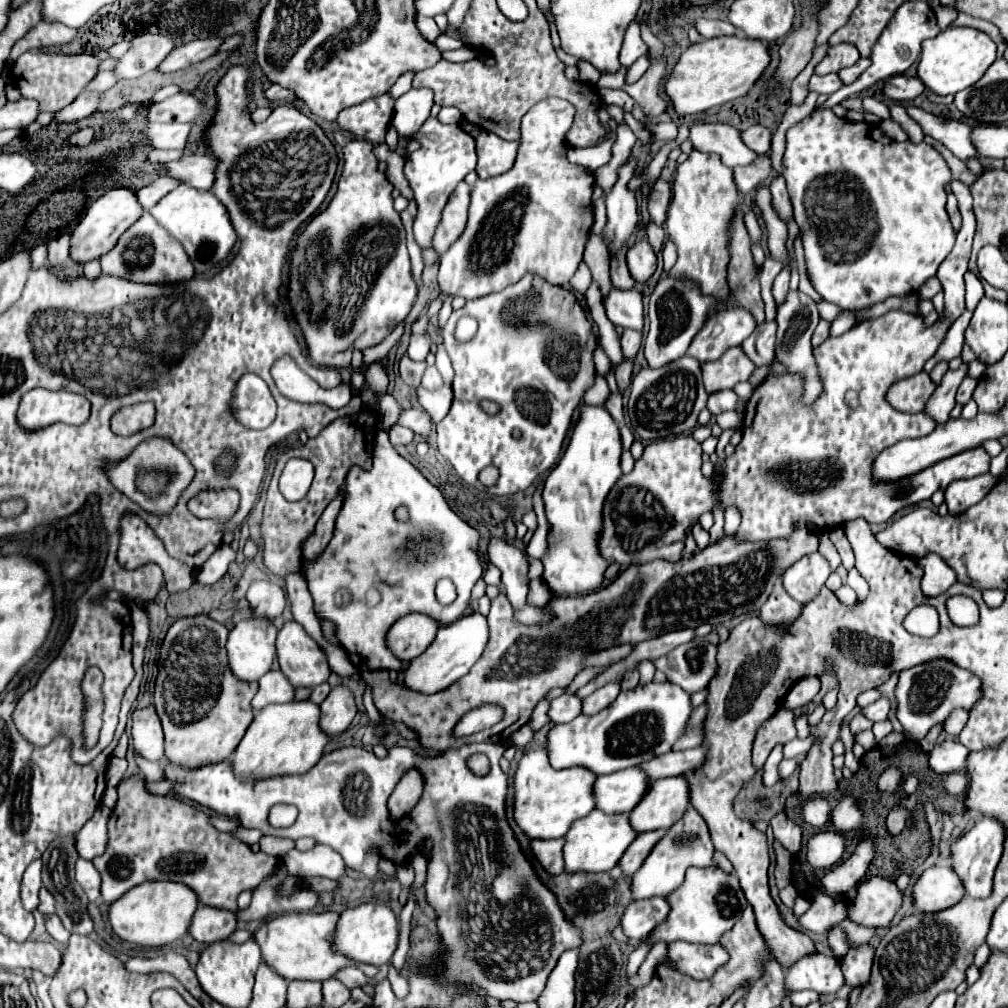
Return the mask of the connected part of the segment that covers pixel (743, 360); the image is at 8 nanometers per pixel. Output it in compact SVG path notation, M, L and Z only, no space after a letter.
M729 348L719 360L715 362L703 362L701 372L703 372L703 382L705 390L709 394L725 388L733 388L739 382L747 382L753 374L755 366L749 362L749 356L737 348Z

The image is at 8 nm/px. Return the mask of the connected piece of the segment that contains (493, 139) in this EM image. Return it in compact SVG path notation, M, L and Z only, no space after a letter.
M481 132L477 136L477 176L491 178L511 170L517 154L517 142L497 138L497 134Z

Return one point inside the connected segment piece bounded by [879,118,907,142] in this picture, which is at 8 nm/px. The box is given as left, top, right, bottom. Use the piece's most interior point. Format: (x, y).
(890, 128)

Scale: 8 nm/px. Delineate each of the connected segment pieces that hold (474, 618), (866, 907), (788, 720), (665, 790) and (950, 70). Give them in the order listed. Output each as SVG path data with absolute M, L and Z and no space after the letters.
M471 612L449 626L441 626L433 644L421 656L413 658L409 668L405 668L405 686L411 690L419 690L423 694L433 694L449 688L453 682L457 682L473 668L477 658L481 658L481 654L485 652L487 642L489 624L487 618L479 612Z
M873 876L867 882L861 882L857 888L857 898L849 904L849 920L863 924L885 928L891 924L893 916L903 904L903 890L897 888L895 882Z
M779 708L777 714L773 714L765 722L765 726L761 726L761 730L757 732L757 738L753 744L753 766L761 770L773 746L785 744L793 738L797 738L797 730L793 724L793 712L787 708Z
M661 778L649 786L649 792L633 808L631 822L637 832L667 828L673 826L673 822L679 822L689 806L687 778Z
M951 26L939 32L935 38L923 42L917 74L923 80L923 84L935 94L941 96L957 94L973 86L995 60L997 60L997 44L985 32L969 26Z

